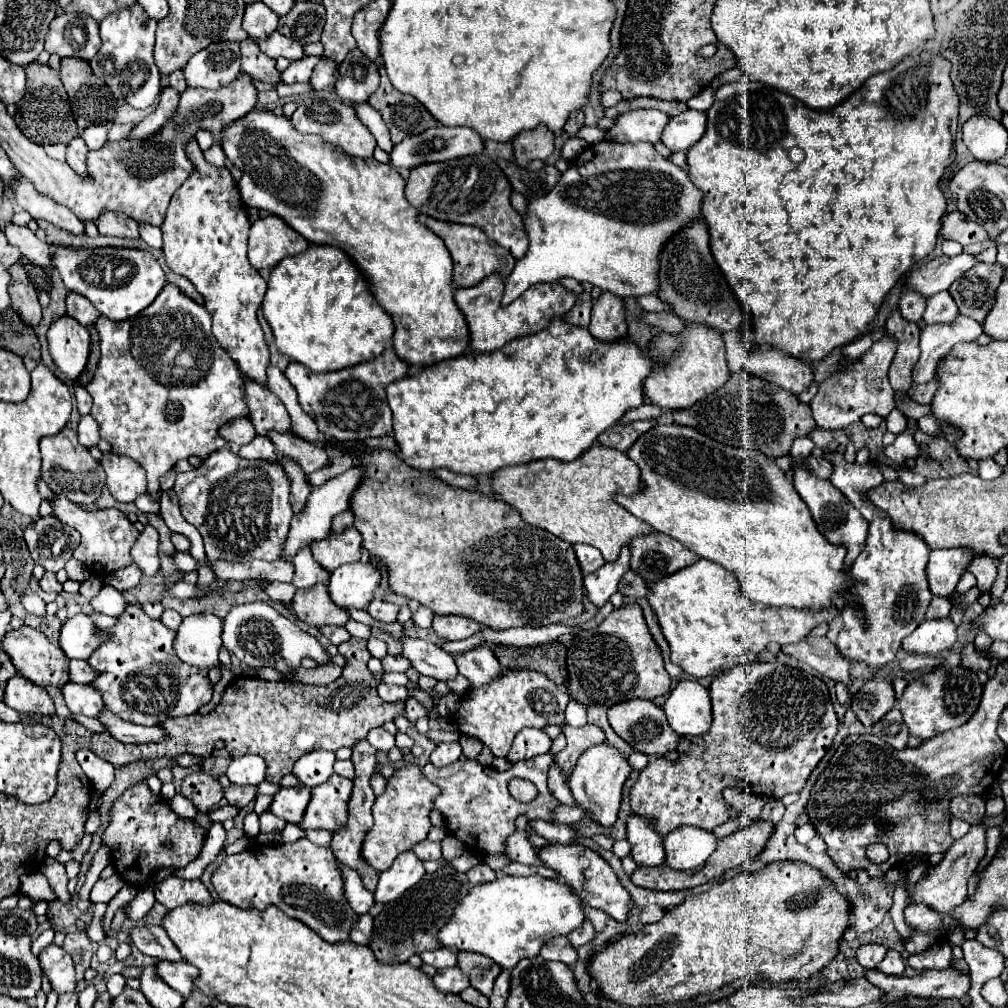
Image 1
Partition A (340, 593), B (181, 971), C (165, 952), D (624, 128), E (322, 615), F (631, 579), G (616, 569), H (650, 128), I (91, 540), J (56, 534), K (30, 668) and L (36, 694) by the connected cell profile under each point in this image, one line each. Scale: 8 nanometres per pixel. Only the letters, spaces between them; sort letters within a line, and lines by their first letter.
A
B
C
D H
E
F
G
I
J
K
L

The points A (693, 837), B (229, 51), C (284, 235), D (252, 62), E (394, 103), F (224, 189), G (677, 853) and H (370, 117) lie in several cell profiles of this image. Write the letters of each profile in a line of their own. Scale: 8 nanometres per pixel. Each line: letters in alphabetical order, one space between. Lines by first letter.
A G
B
C
D
E
F
H

